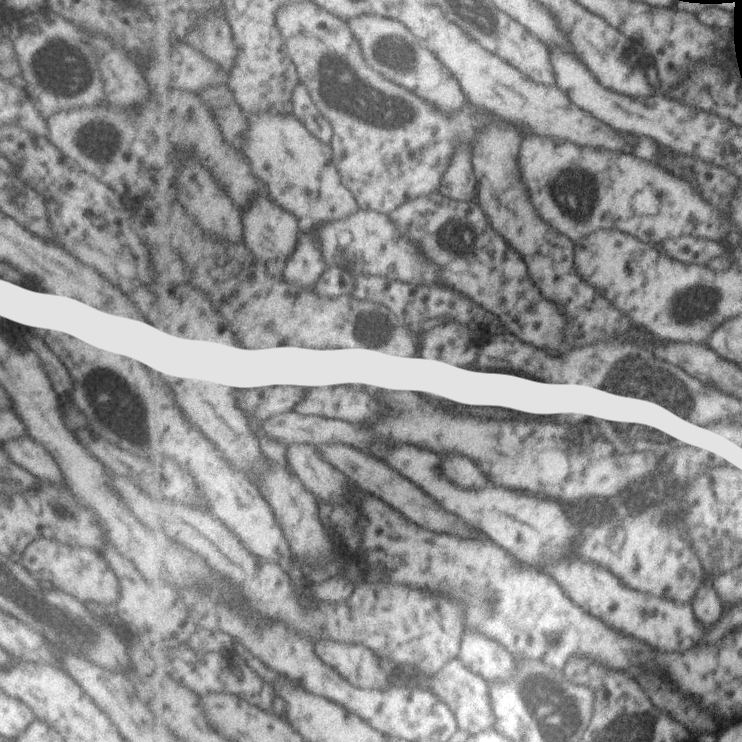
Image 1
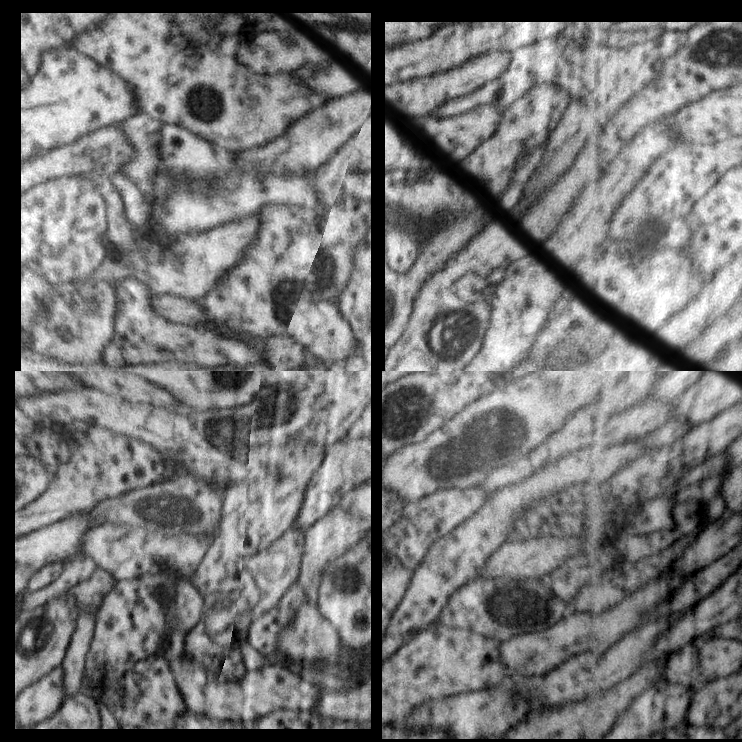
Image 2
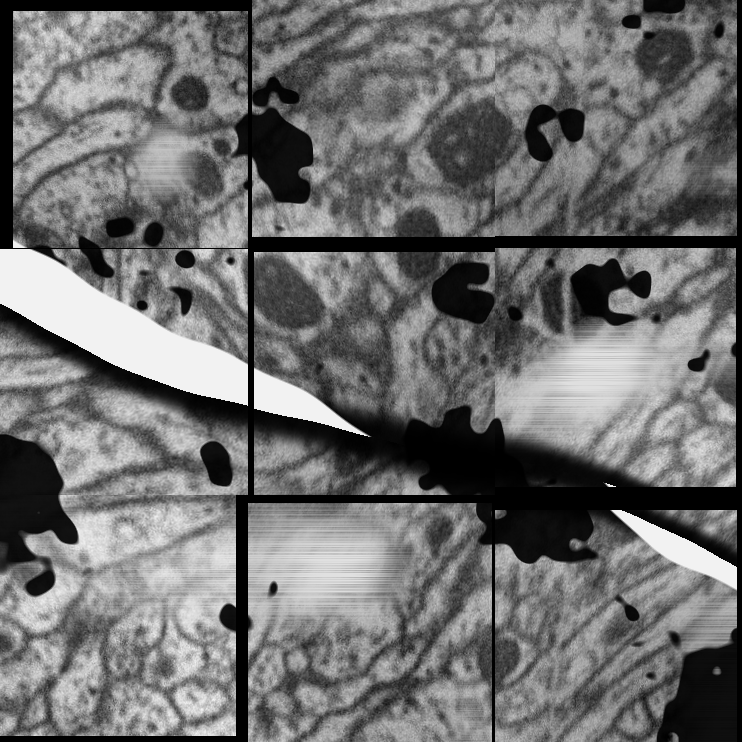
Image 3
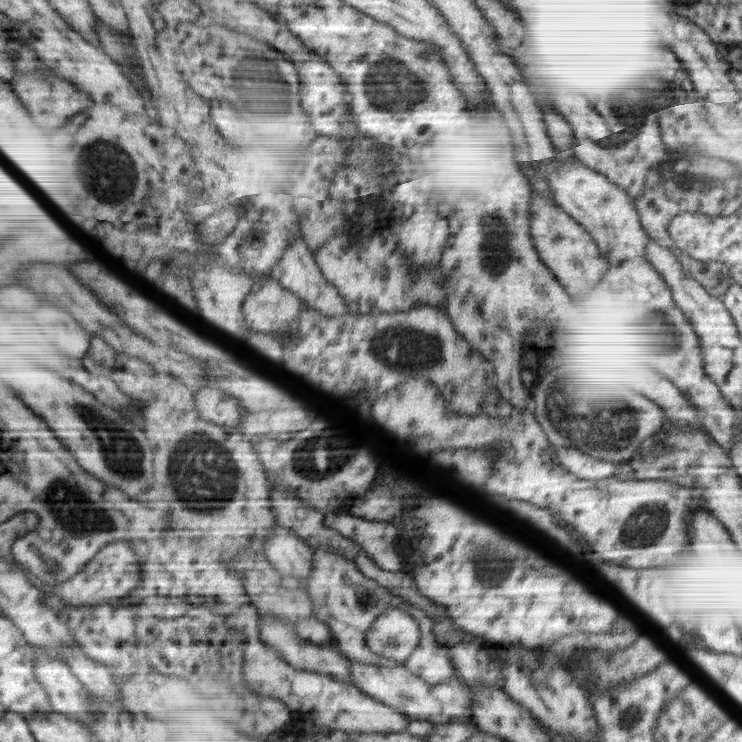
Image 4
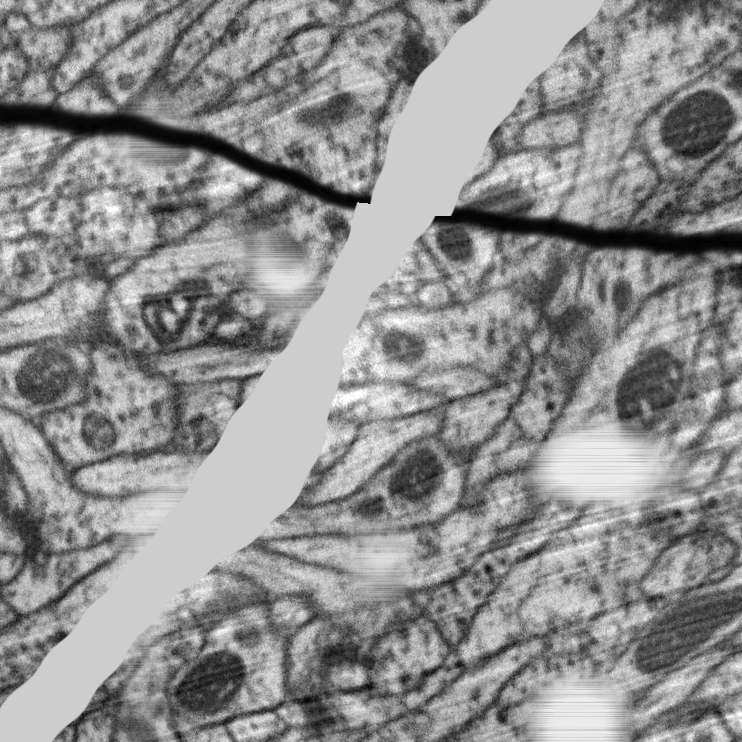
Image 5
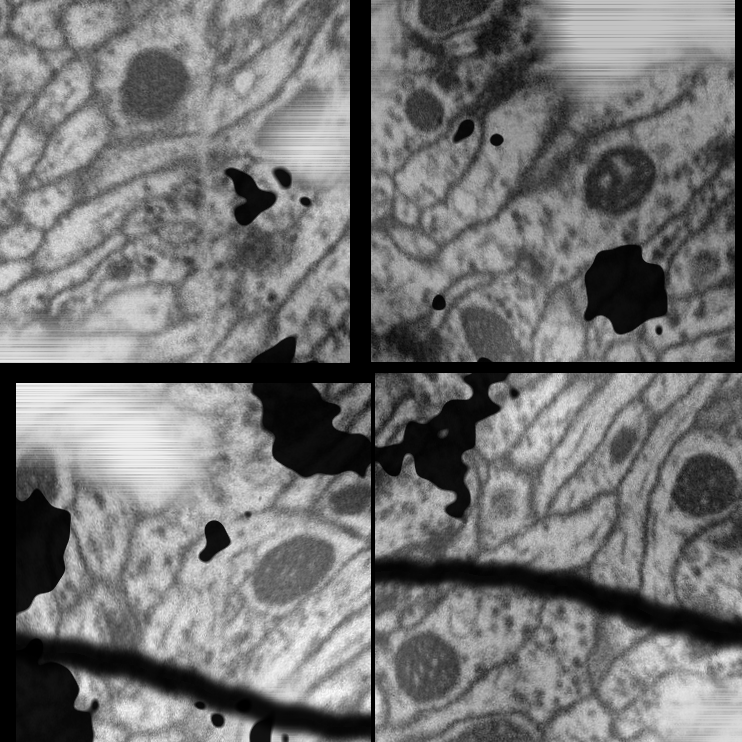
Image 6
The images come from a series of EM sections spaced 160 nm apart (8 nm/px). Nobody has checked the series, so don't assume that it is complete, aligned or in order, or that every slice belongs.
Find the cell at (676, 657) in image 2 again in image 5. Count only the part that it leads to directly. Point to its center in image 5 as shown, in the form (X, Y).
(710, 736)

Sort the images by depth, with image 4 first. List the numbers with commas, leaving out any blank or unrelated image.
4, 6, 1, 5, 3, 2

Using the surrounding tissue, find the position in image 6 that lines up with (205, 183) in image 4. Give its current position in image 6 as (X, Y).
(182, 581)

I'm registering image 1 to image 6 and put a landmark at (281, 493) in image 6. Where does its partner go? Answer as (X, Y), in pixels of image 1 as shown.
(123, 64)

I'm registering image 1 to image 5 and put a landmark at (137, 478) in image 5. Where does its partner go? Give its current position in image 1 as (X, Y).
(581, 519)

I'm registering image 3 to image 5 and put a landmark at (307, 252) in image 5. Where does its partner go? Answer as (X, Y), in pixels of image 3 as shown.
(318, 303)

